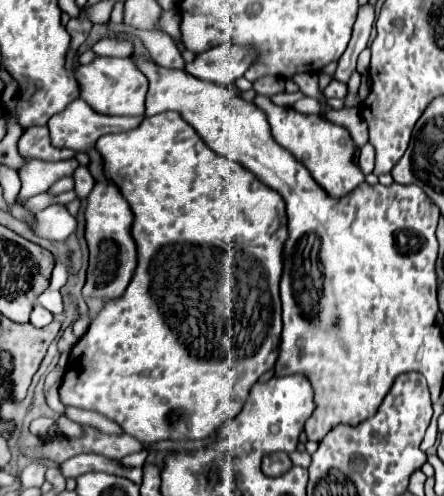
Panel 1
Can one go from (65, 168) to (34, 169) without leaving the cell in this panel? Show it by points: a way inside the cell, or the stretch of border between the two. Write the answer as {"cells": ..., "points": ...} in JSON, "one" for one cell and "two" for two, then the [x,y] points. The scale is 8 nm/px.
{"cells":"one","points":[[48,172]]}

